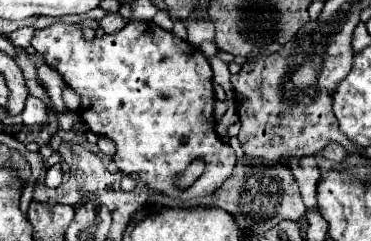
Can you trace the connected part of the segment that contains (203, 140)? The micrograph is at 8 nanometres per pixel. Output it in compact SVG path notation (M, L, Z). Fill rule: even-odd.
M54 23L42 31L38 31L32 39L32 47L46 57L46 63L54 67L80 97L80 117L88 125L88 131L106 135L116 143L114 163L120 171L128 175L138 175L152 189L168 193L178 199L192 199L200 195L212 193L220 187L226 175L232 173L236 163L234 149L222 141L216 133L216 119L212 117L214 109L214 89L212 89L212 69L204 53L192 47L188 41L174 37L170 31L160 29L156 23L128 23L122 31L114 35L94 37L92 41L84 41L82 31L74 25ZM204 157L206 169L204 173L188 187L178 187L178 175L196 159Z

